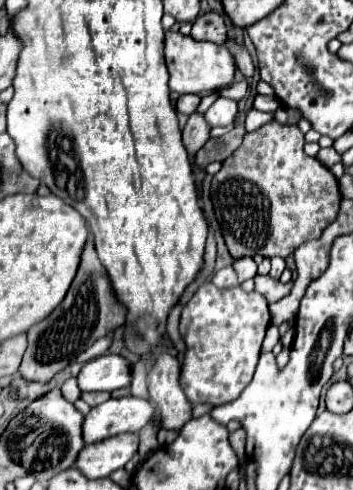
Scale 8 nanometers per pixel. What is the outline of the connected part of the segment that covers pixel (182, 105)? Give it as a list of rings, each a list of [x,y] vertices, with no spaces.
[[[181,95],[175,107],[177,107],[177,111],[179,111],[179,113],[191,115],[191,113],[195,113],[195,111],[197,111],[199,103],[201,103],[201,97],[199,97],[199,95]]]

